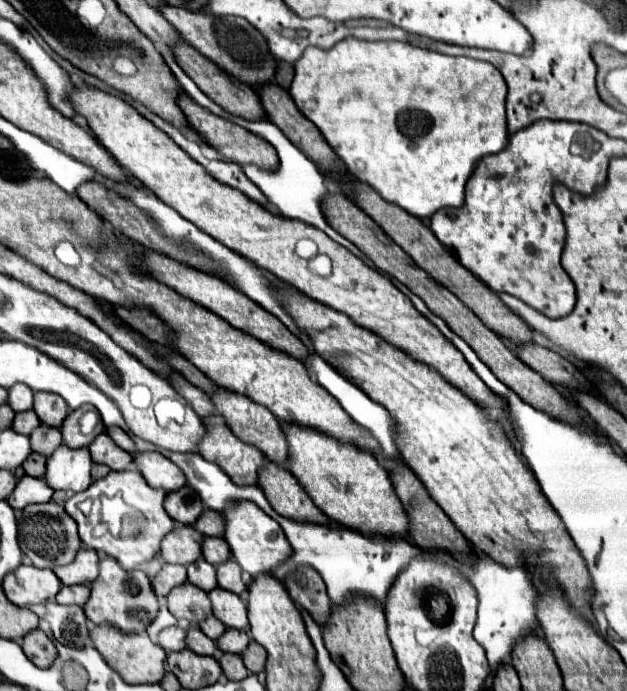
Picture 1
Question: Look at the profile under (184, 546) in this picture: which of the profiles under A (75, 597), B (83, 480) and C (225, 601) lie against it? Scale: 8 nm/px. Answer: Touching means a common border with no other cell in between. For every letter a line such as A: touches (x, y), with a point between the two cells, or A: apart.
A: apart
B: apart
C: apart

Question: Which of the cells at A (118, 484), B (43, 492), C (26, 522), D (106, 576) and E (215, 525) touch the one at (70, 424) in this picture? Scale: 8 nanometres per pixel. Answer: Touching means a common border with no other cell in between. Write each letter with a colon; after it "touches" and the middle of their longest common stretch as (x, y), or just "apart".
A: apart
B: apart
C: apart
D: apart
E: apart

